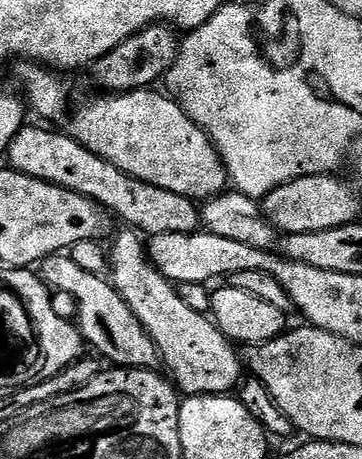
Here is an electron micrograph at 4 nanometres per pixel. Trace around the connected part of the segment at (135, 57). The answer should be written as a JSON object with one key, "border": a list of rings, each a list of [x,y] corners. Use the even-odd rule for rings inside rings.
{"border":[[[164,23],[149,25],[143,31],[128,37],[115,51],[103,55],[93,62],[91,72],[93,77],[102,85],[104,92],[109,95],[130,93],[133,89],[147,89],[157,84],[169,72],[173,66],[173,60],[177,57],[178,34],[172,25]]]}

